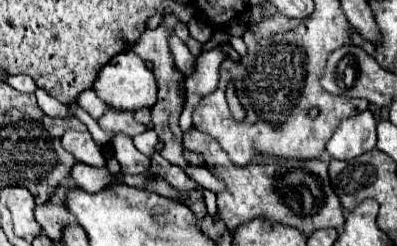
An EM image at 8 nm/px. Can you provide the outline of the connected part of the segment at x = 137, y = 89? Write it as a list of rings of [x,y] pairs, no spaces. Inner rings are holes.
[[[131,50],[111,58],[111,62],[107,62],[107,66],[103,66],[103,70],[97,74],[97,80],[95,80],[93,88],[109,106],[115,106],[117,110],[135,112],[137,108],[143,108],[143,106],[151,108],[157,100],[157,82],[155,82],[153,72]]]

